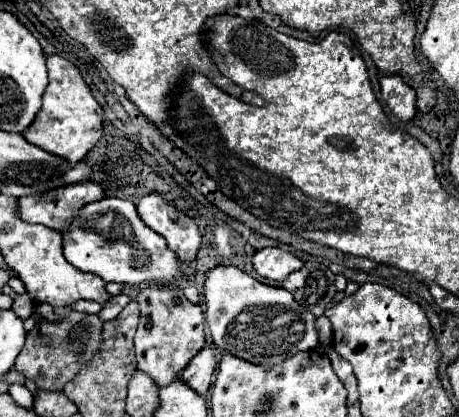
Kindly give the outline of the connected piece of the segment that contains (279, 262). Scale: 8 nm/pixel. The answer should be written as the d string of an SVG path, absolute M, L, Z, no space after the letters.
M261 248L253 256L253 268L261 278L281 284L291 272L299 270L303 260L281 248Z

